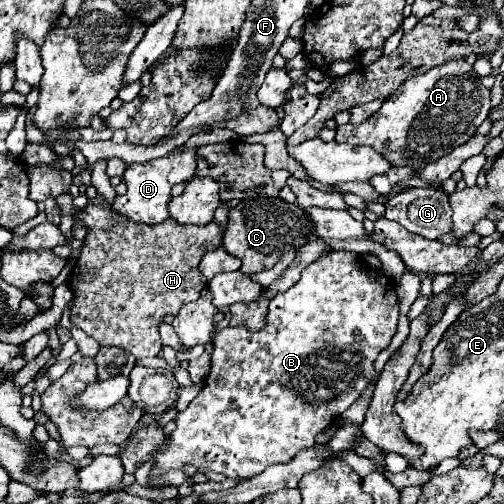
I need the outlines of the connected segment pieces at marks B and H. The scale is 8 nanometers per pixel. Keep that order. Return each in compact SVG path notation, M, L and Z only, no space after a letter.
M329 250L325 256L321 256L317 262L309 264L303 272L301 278L295 286L291 286L289 290L277 294L271 304L269 304L269 314L267 314L267 324L265 328L261 328L259 332L251 332L243 326L239 328L221 328L213 334L213 354L211 354L211 372L205 380L205 388L199 392L199 396L183 410L177 414L175 422L177 428L173 434L167 436L165 444L161 444L159 452L151 458L155 462L155 468L151 470L149 480L155 480L157 476L169 472L169 470L183 470L185 464L191 464L195 468L207 468L213 472L219 472L227 478L253 478L257 474L261 474L267 466L271 464L285 464L287 460L291 460L299 450L303 448L311 448L315 444L315 436L319 432L323 432L335 418L339 418L359 396L361 392L371 384L375 370L373 370L373 362L377 358L377 354L381 350L385 350L397 330L397 318L399 318L399 304L397 304L397 294L393 288L393 282L381 272L381 270L373 270L369 264L363 262L363 258L355 252L347 252L347 250Z
M61 194L55 200L63 214L81 220L89 230L77 266L69 278L73 290L71 322L101 346L121 346L135 358L159 356L159 324L167 314L177 314L181 306L197 300L205 286L197 264L203 258L201 246L205 252L219 246L217 240L221 232L217 232L217 224L183 226L169 218L161 224L145 226L121 220L103 196L97 196L95 204L89 202L83 212L75 210L71 194Z

